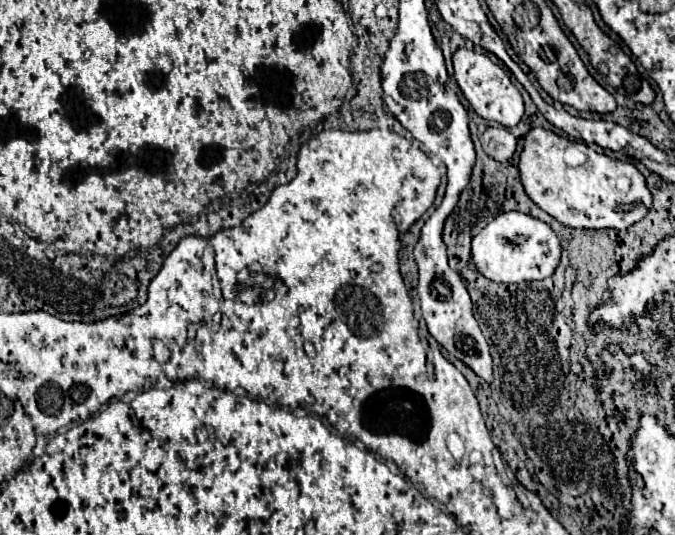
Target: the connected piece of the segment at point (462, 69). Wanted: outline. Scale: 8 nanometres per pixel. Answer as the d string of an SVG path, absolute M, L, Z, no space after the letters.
M466 47L458 49L452 59L454 59L454 77L464 97L470 101L472 109L476 111L476 115L480 115L486 121L496 121L504 127L514 127L522 119L524 115L522 95L510 81L510 77L504 73L504 69L492 63L484 53L476 53Z

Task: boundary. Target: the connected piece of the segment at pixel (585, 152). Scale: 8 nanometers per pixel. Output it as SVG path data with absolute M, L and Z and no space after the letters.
M542 127L526 133L518 171L526 195L556 221L572 229L628 229L652 207L646 177L632 163L598 153L586 143Z

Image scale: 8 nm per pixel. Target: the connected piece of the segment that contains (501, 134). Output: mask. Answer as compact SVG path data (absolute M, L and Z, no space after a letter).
M488 127L480 135L480 141L494 161L510 161L516 151L516 137L504 127Z

